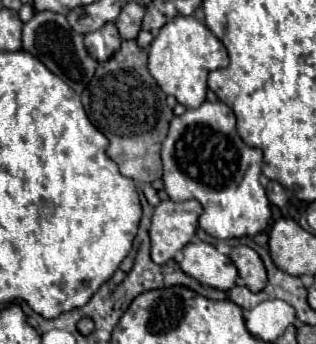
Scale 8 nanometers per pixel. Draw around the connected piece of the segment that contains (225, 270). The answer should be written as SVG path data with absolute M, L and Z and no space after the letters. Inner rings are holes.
M194 240L184 246L182 254L184 254L180 262L182 272L198 280L200 284L212 286L216 290L230 290L234 286L238 278L236 266L212 244Z

